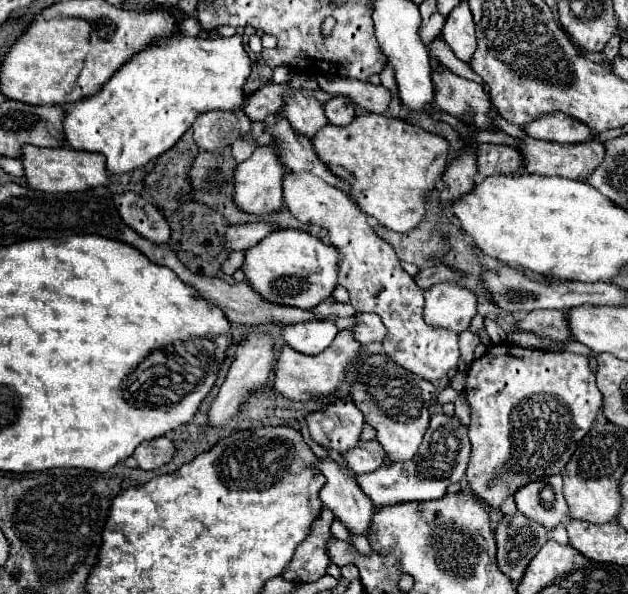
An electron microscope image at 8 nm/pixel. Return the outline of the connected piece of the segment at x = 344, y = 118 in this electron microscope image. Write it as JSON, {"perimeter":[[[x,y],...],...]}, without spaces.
{"perimeter":[[[329,99],[323,107],[331,125],[343,127],[355,119],[355,105],[351,99]]]}

